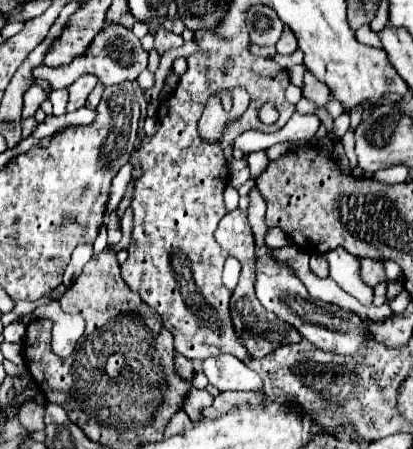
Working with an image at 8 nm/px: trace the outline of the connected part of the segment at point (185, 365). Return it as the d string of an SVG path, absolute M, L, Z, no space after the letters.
M176 354L174 358L174 368L176 368L176 374L184 376L184 380L190 380L192 378L192 362L180 354Z

